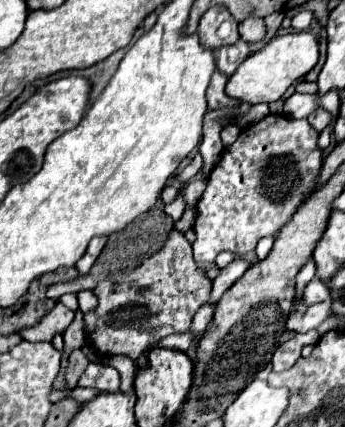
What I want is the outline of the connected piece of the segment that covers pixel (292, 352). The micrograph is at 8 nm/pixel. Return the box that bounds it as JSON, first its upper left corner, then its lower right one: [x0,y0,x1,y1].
[271,331,319,371]

